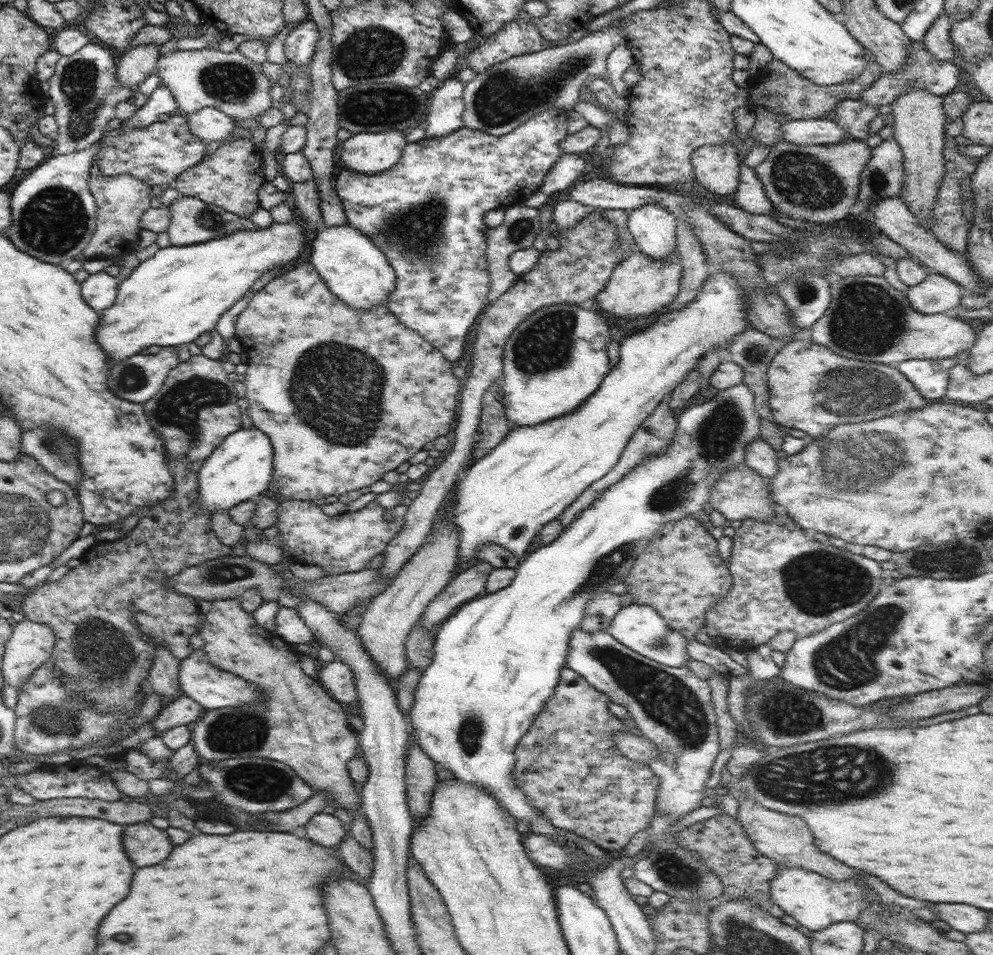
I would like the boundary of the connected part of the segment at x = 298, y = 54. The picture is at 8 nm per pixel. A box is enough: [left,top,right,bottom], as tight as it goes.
[284,19,320,68]

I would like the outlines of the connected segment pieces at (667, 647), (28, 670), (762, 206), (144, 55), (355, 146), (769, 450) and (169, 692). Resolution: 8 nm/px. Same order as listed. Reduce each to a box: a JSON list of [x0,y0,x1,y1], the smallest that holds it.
[[609,604,691,668],[2,619,56,692],[736,157,773,214],[116,43,161,88],[341,132,407,176],[745,437,779,480],[147,649,180,700]]

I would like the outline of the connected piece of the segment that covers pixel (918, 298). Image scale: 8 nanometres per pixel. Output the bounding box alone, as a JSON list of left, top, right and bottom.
[906,272,966,314]

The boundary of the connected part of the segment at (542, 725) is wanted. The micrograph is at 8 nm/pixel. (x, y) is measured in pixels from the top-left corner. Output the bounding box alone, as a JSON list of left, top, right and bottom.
[514,666,660,854]

